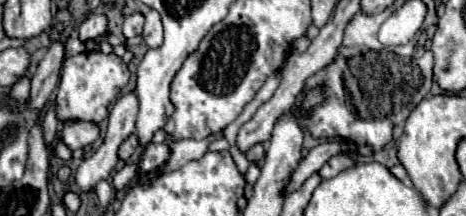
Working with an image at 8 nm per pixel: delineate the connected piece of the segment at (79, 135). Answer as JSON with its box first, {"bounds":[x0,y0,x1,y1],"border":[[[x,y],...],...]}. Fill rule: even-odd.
{"bounds":[63,121,99,151],"border":[[[73,121],[73,123],[65,123],[63,127],[63,141],[71,151],[93,145],[97,137],[99,137],[99,127],[95,123]]]}

